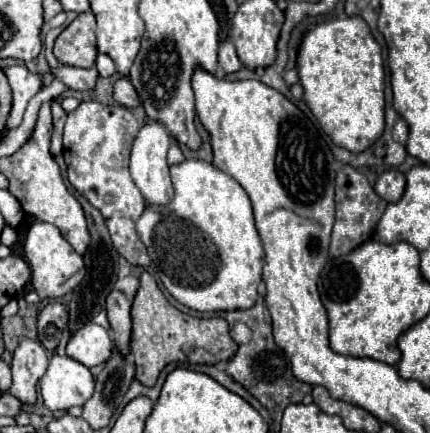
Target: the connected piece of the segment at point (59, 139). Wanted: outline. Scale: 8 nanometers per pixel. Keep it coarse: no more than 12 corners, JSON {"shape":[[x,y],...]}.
{"shape":[[55,100],[53,110],[53,156],[63,146],[63,126],[67,112]]}

